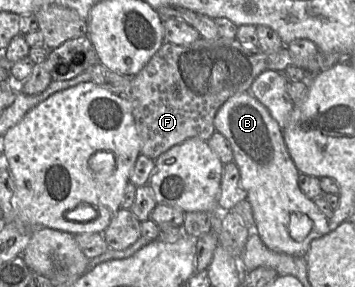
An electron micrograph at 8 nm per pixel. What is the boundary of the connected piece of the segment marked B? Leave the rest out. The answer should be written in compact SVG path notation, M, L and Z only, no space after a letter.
M250 92L229 98L217 111L214 127L230 143L241 186L247 192L254 218L250 234L257 233L274 252L305 257L311 242L330 229L328 219L298 186L300 172L286 147L283 129Z

